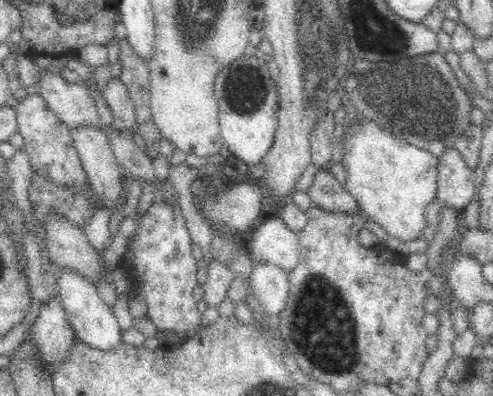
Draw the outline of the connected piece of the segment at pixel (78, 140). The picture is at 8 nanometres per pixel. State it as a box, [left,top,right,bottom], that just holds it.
[68,125,126,208]

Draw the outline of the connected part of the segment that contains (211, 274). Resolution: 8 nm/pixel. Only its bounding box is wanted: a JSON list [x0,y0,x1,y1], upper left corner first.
[202,260,233,308]

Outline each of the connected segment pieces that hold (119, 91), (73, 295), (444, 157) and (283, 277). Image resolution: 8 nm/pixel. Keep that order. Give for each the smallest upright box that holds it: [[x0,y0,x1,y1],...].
[[103,78,136,138],[56,269,121,350],[436,147,476,212],[249,262,289,315]]

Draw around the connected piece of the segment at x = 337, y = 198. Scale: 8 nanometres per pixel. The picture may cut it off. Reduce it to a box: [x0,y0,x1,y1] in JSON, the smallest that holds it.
[307,170,358,213]

